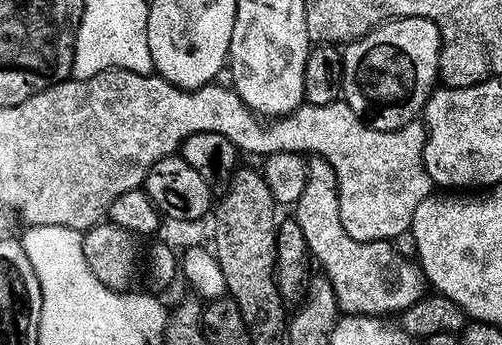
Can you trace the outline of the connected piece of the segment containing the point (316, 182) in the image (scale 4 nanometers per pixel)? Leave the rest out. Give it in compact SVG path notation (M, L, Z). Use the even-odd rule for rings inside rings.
M311 155L306 165L306 181L304 192L300 194L297 204L292 208L293 219L300 222L300 230L304 234L304 242L309 253L319 260L321 271L328 278L332 290L336 294L339 313L348 316L381 316L389 317L389 312L401 314L412 307L417 300L427 295L428 281L422 274L421 267L413 259L410 260L389 240L373 240L372 242L356 242L356 238L348 238L344 230L344 222L340 222L340 202L338 201L338 179L336 170L322 156Z

